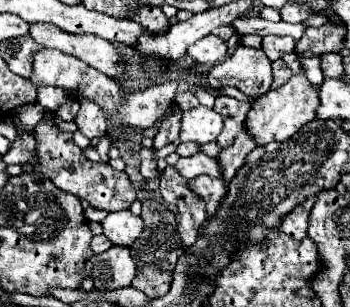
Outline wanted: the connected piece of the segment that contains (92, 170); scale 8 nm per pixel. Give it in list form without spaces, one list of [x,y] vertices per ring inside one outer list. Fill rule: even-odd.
[[[54,117],[42,119],[36,125],[36,163],[34,165],[22,165],[24,173],[38,171],[44,177],[48,177],[56,187],[60,187],[66,193],[76,195],[78,199],[84,199],[94,209],[104,211],[124,211],[130,209],[130,205],[136,201],[136,189],[132,187],[126,173],[112,169],[104,163],[92,163],[84,157],[80,147],[74,143],[72,133],[60,131],[54,123]]]

